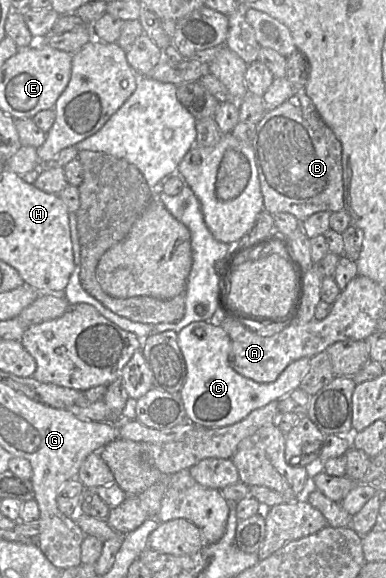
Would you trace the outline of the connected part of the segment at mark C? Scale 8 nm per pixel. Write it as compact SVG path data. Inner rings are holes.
M209 321L190 323L177 333L177 342L187 368L186 380L179 394L188 420L206 428L232 425L244 419L253 410L278 401L298 389L310 369L310 358L303 357L291 362L273 382L259 383L249 379L230 365L232 342L227 332Z

